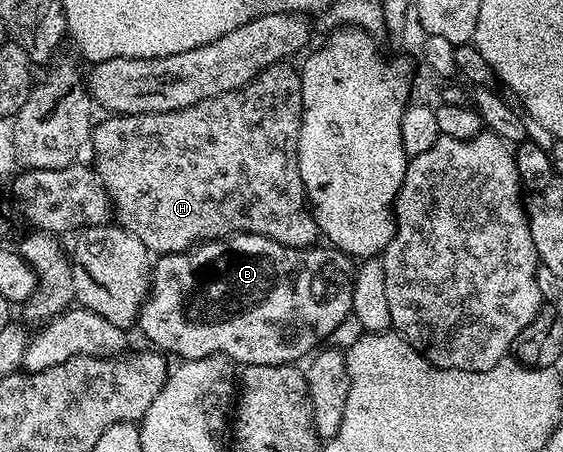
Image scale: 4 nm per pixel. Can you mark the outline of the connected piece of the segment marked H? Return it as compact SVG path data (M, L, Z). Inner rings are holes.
M282 62L280 64L273 64L269 68L265 68L259 73L252 82L245 88L240 88L238 92L228 92L222 96L216 96L210 100L204 100L203 102L195 102L191 106L187 106L183 110L171 110L170 112L160 112L159 114L147 114L146 116L119 116L116 114L110 115L109 120L105 120L96 125L91 133L91 152L93 148L93 160L95 165L95 171L97 178L105 188L105 195L109 198L111 205L112 215L115 217L116 223L120 227L125 228L131 234L135 234L135 238L139 238L139 242L143 242L143 246L149 248L150 253L157 256L166 256L172 252L185 252L188 248L194 248L196 244L202 243L207 240L219 240L222 238L228 238L231 236L238 236L241 232L247 234L255 234L256 236L266 236L271 238L275 242L279 242L283 246L288 248L311 248L318 243L319 229L317 226L317 220L313 217L313 209L309 206L309 198L305 195L305 187L303 186L303 178L299 174L299 162L297 161L297 143L299 142L299 134L301 133L301 115L303 114L303 90L301 89L301 74L296 67L292 68L292 63Z

